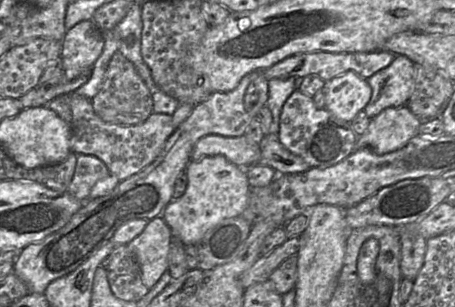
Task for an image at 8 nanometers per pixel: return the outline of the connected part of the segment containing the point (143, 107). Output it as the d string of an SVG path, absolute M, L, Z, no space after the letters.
M115 53L111 58L104 82L91 102L95 113L103 121L120 126L141 124L153 114L153 99L147 85L134 64L121 53Z

